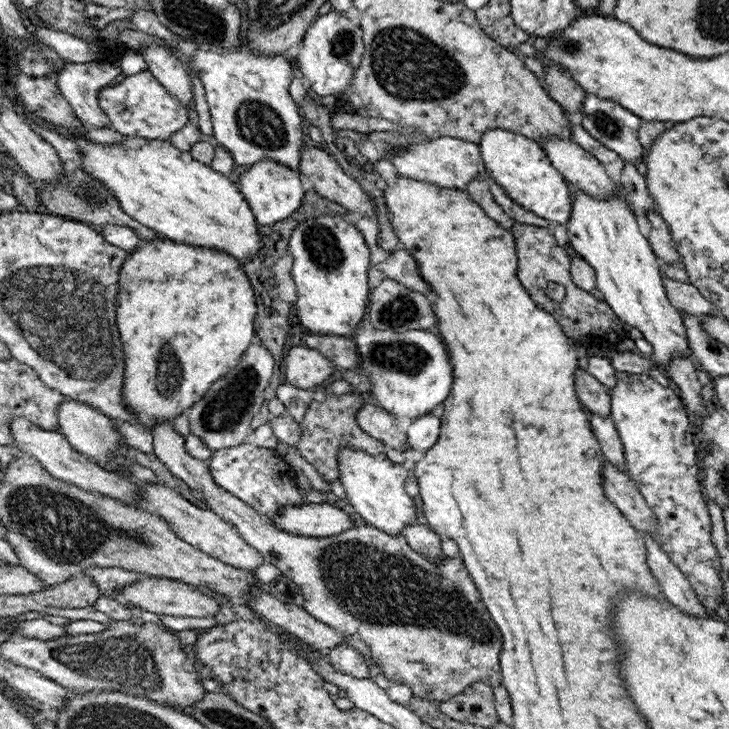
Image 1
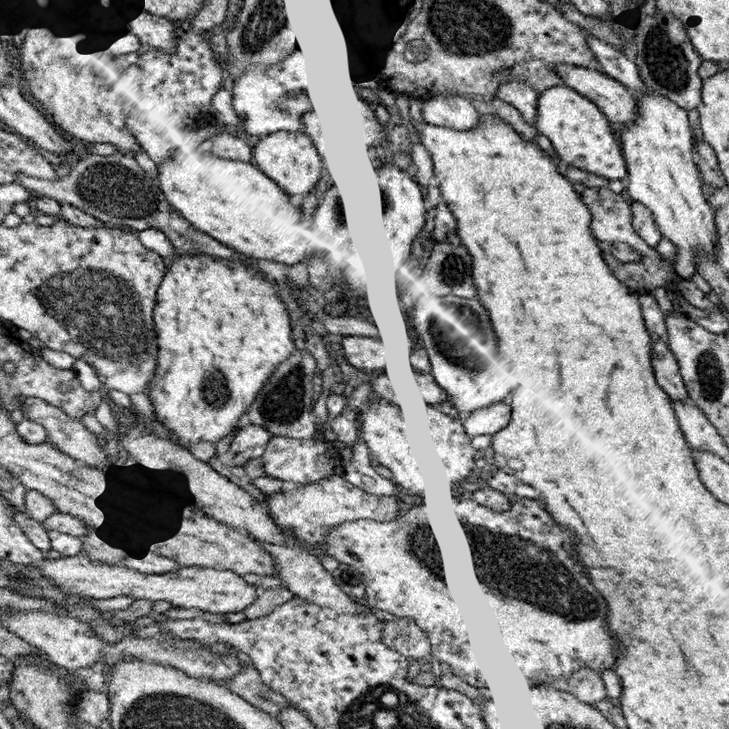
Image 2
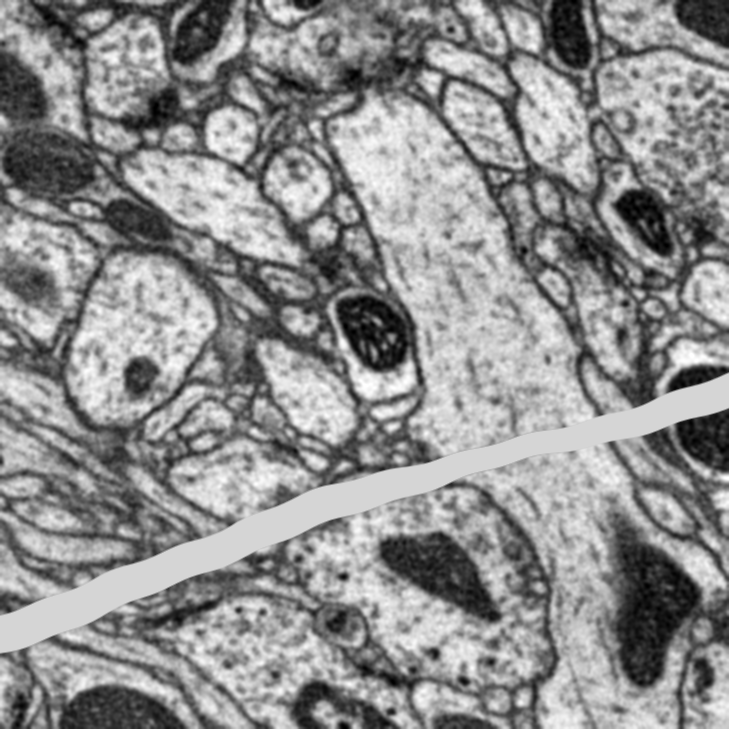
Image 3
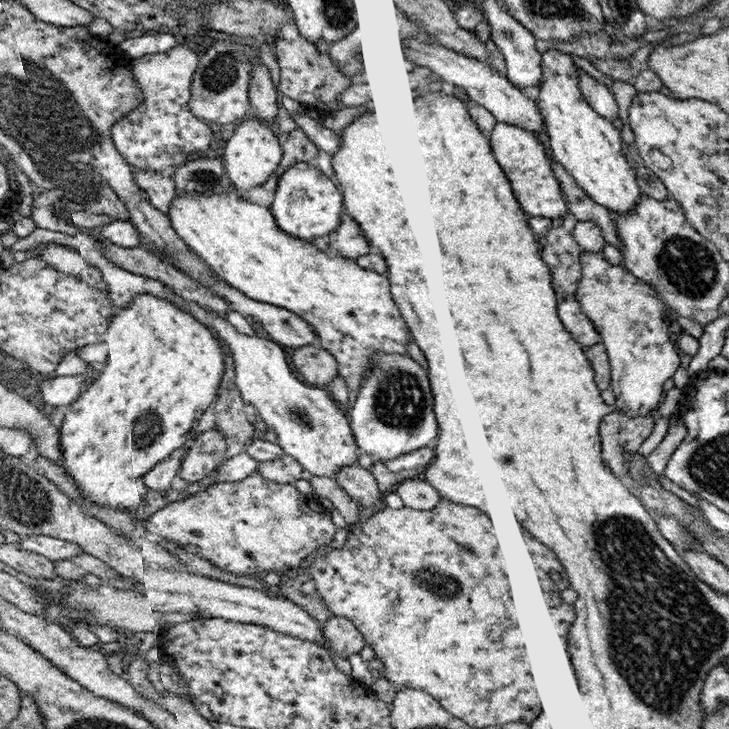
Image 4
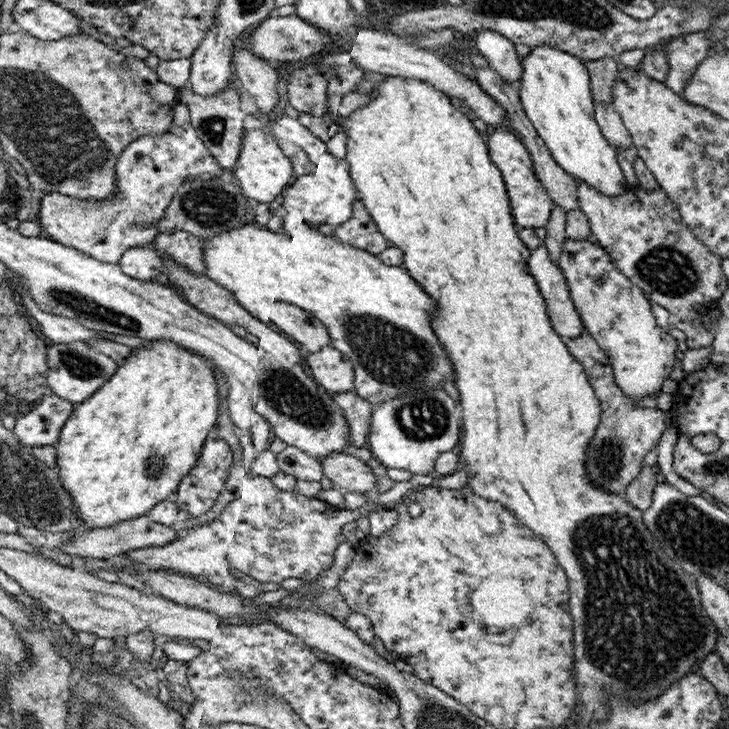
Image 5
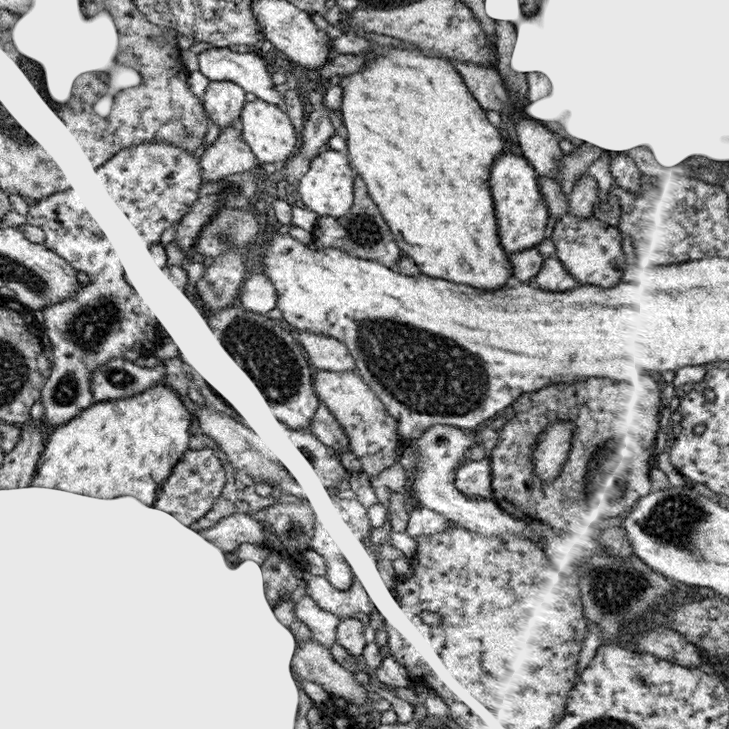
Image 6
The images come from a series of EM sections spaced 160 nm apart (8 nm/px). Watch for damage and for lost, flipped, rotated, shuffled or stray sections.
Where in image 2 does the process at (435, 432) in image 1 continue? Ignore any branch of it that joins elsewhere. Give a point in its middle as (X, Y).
(490, 420)

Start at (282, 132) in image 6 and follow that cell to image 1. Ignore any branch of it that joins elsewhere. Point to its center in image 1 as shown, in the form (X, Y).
(275, 192)

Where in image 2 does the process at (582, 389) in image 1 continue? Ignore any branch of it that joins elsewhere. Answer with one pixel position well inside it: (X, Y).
(667, 371)

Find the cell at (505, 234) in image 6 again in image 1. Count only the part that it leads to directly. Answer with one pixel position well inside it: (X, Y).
(521, 166)

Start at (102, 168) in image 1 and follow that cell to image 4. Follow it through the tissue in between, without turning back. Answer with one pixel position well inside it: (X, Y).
(350, 308)

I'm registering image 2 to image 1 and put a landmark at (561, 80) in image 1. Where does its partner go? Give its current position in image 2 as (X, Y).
(618, 31)

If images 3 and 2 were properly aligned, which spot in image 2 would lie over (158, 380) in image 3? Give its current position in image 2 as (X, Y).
(233, 414)

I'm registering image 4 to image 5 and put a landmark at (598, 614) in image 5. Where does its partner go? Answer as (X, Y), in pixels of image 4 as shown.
(608, 610)

